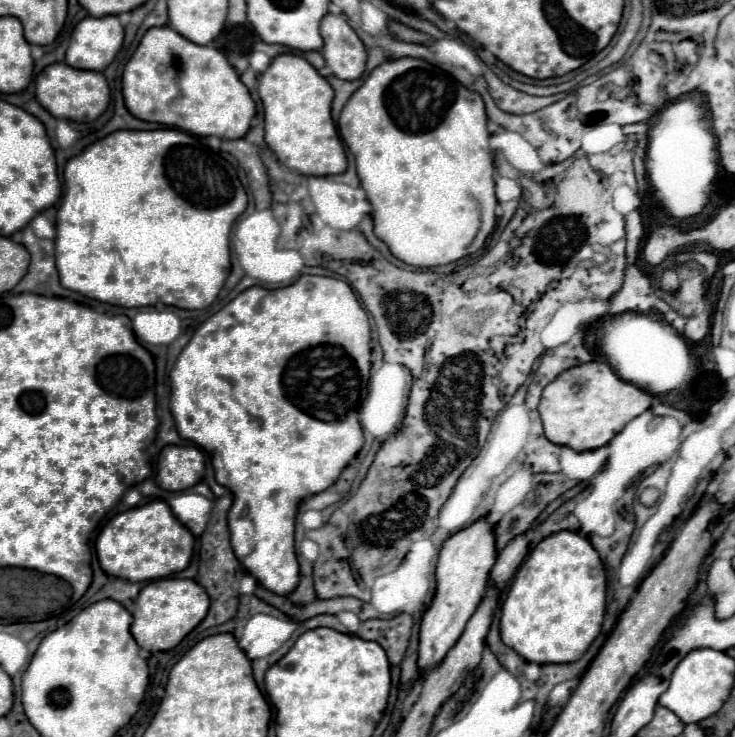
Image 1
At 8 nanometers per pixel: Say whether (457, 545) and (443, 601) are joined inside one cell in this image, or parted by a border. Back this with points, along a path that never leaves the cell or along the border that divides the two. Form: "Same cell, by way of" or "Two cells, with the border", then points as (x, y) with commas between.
Same cell, by way of (447, 558)

